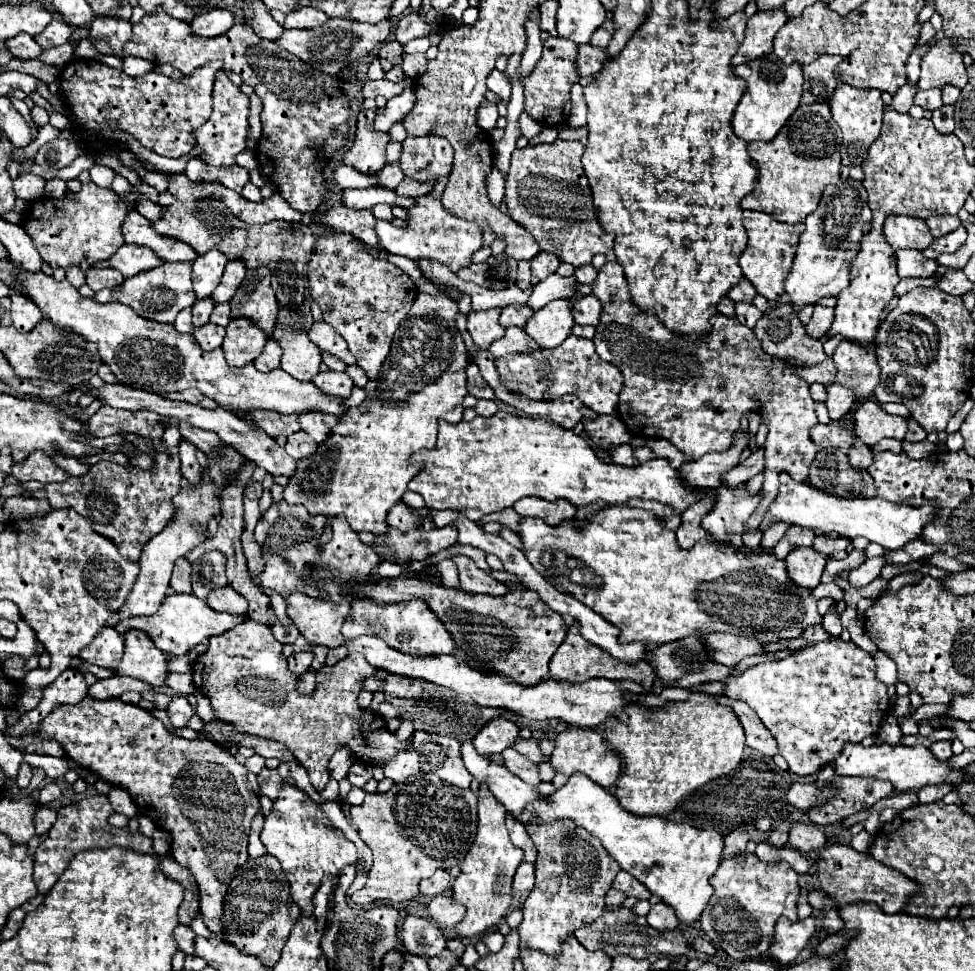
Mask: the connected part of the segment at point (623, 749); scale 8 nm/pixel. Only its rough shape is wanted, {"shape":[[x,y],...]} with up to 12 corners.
{"shape":[[706,694],[628,706],[606,740],[616,798],[668,818],[742,762],[744,728]]}

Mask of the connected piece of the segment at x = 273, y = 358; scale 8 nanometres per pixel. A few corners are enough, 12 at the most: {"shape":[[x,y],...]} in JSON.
{"shape":[[270,338],[254,360],[260,372],[280,366],[282,348]]}

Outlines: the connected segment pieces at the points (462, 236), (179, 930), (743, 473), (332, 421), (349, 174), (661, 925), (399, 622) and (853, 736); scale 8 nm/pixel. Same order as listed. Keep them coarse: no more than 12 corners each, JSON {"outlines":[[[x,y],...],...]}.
{"outlines":[[[432,194],[416,198],[408,228],[376,220],[380,246],[470,266],[482,230],[450,216]],[[178,924],[176,944],[182,952],[194,954],[194,932]],[[764,448],[726,472],[724,482],[738,486],[764,470]],[[300,414],[300,426],[322,442],[338,424],[338,416]],[[336,166],[332,182],[338,188],[370,188],[374,176],[352,166]],[[662,902],[646,918],[652,928],[664,932],[678,926],[676,914]],[[422,602],[352,604],[342,634],[406,654],[450,654],[454,640]],[[840,638],[724,678],[816,774],[888,708],[874,656]]]}

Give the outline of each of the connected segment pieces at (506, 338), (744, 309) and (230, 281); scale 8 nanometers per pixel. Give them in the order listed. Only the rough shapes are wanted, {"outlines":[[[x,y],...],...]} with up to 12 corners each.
{"outlines":[[[512,326],[488,350],[494,358],[528,352],[536,346],[522,328]],[[736,304],[736,320],[754,328],[762,312],[754,304]],[[228,262],[218,288],[212,292],[214,304],[230,302],[244,280],[244,264]]]}

